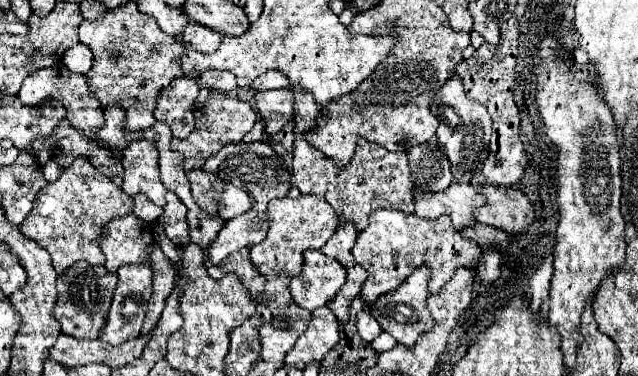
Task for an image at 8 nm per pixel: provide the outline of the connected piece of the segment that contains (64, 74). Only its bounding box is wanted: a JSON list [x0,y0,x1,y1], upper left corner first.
[17,65,103,139]

